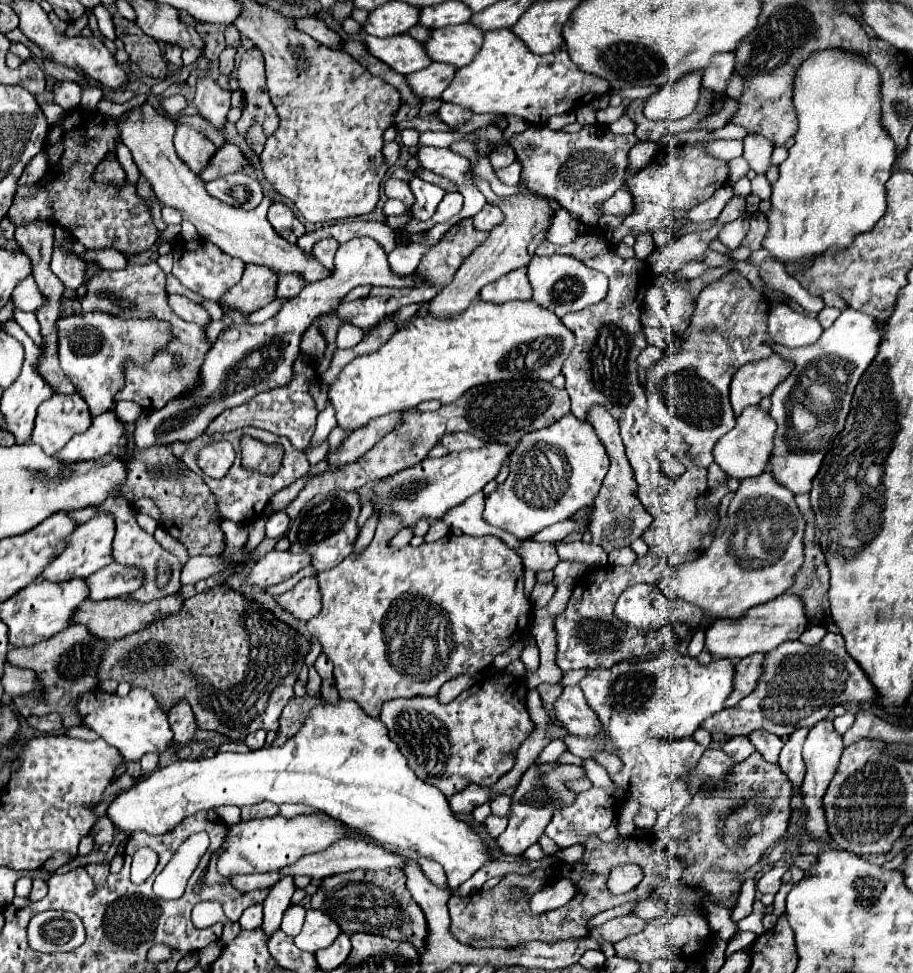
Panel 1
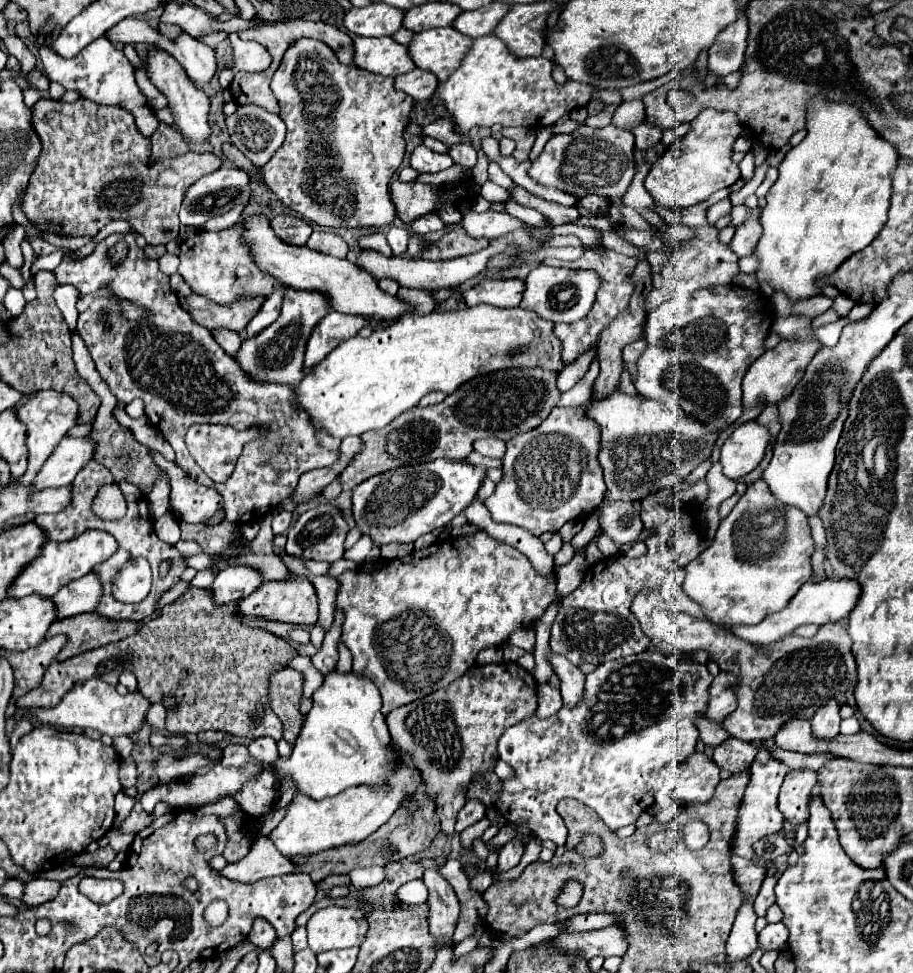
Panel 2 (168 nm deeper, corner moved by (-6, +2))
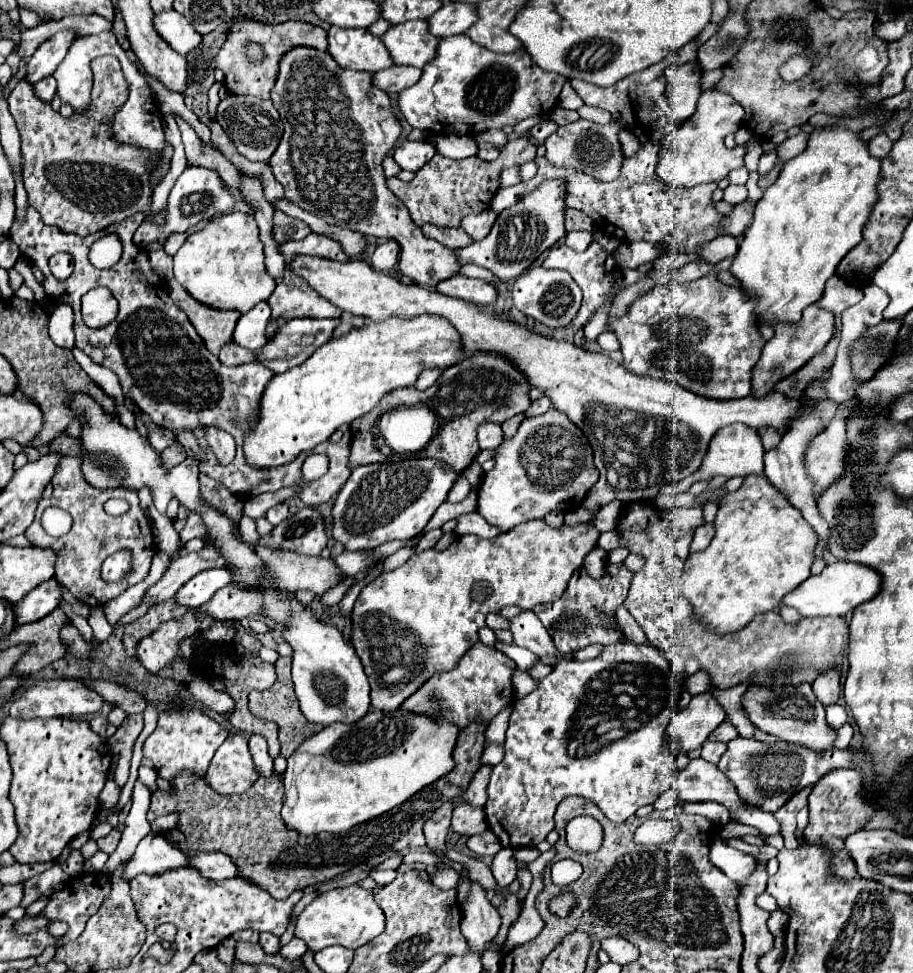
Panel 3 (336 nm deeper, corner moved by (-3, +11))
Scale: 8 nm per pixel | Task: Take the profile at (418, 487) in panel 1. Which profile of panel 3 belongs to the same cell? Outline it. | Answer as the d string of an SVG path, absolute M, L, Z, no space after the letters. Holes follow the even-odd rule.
M435 459L383 461L383 463L371 463L353 469L351 477L339 491L333 507L333 539L341 541L347 551L361 551L361 549L373 549L385 541L393 541L393 539L405 541L415 537L433 517L437 507L447 499L459 475L461 473L455 473L449 465L443 465L441 461Z

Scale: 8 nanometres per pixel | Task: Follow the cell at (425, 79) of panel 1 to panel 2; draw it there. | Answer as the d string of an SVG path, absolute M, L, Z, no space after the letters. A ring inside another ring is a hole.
M420 68L394 78L394 88L412 96L416 102L430 100L430 94L434 94L434 86L438 86L438 78L432 72Z

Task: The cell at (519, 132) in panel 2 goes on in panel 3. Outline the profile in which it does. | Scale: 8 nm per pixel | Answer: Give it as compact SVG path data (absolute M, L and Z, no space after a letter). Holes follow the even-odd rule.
M519 137L509 141L497 161L481 161L477 157L467 159L447 159L439 153L417 171L415 179L405 183L397 177L387 179L387 187L397 195L403 205L407 205L411 219L415 225L431 223L437 227L459 227L459 221L469 213L481 213L489 209L489 203L499 187L499 173L507 167L527 163L535 157L535 145L527 137Z

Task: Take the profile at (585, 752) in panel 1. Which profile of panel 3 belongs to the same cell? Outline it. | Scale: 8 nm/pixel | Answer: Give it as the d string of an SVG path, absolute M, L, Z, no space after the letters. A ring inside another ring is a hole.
M617 643L605 647L595 659L557 663L533 693L515 701L505 739L505 757L491 771L485 815L501 845L531 847L545 841L555 827L555 807L573 793L597 803L613 823L623 823L639 807L651 805L665 789L675 789L679 749L669 741L667 725L677 711L683 689L685 677L673 675L669 659L649 643Z

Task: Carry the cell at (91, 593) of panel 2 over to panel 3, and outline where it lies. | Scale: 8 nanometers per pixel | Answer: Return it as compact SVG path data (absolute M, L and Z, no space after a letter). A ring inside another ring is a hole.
M53 577L51 581L45 581L43 585L35 587L25 599L15 603L17 623L23 625L23 623L39 621L41 617L57 609L61 601L63 601L63 585Z

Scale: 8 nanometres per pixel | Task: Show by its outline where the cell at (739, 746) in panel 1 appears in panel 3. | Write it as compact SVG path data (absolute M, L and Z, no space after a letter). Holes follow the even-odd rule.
M705 741L703 743L703 751L701 751L701 757L711 761L711 763L717 763L721 759L721 755L727 751L727 743L713 743L713 741Z

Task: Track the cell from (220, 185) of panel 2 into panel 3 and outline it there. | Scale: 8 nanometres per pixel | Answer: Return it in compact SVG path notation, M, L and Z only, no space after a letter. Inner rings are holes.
M187 167L175 181L175 187L171 189L171 195L167 201L167 217L165 217L167 223L163 227L157 227L155 223L141 223L141 227L135 231L133 241L139 247L151 241L165 243L165 237L169 237L171 233L183 233L189 227L197 225L201 219L211 219L217 213L231 211L233 205L235 205L235 195L231 189L227 189L227 185L223 185L219 173L207 167Z

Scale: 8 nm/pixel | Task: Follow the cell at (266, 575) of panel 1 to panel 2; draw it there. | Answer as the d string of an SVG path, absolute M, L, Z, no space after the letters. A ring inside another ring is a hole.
M230 566L230 570L216 574L208 590L212 594L212 602L220 606L246 598L246 594L260 586L260 582L262 578L258 578L258 572L250 570L250 566Z

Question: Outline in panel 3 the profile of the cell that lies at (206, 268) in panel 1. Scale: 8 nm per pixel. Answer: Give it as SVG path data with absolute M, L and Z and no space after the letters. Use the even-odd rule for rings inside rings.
M225 213L219 217L213 217L205 229L195 231L187 237L187 241L181 245L181 249L173 255L175 263L175 279L201 303L215 307L215 309L237 309L241 313L247 313L253 305L259 301L265 301L271 297L275 289L275 281L265 271L263 261L263 245L259 241L259 229L255 223L255 217L251 213Z

